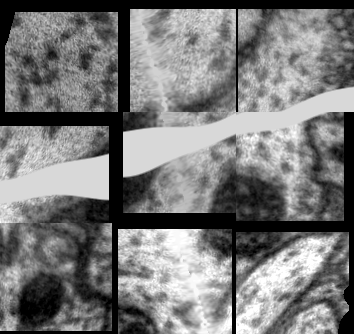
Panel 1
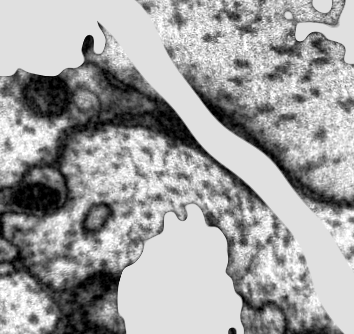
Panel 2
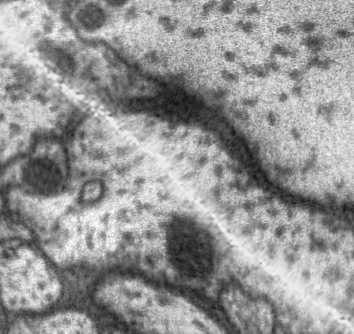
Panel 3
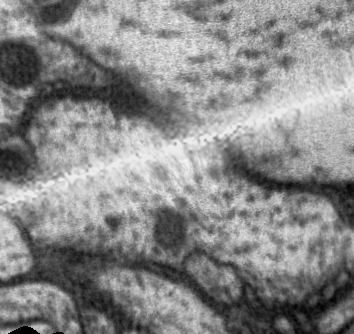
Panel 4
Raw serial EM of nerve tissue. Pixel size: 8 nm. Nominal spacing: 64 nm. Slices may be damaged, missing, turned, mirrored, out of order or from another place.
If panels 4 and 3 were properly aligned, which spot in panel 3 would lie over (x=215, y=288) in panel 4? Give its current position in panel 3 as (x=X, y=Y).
(x=247, y=326)

